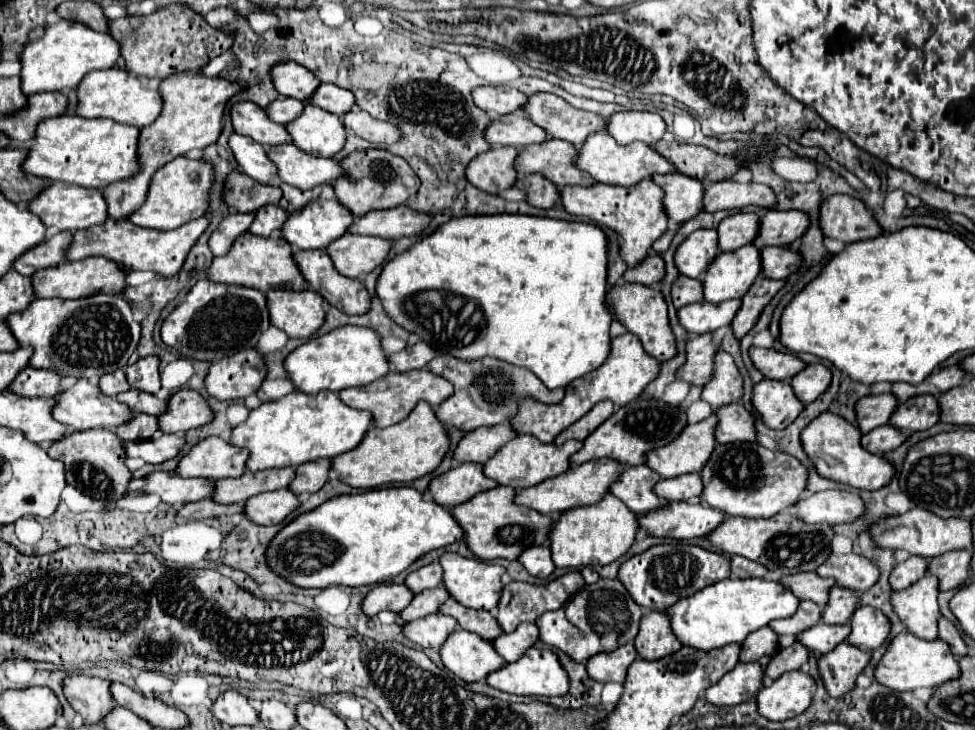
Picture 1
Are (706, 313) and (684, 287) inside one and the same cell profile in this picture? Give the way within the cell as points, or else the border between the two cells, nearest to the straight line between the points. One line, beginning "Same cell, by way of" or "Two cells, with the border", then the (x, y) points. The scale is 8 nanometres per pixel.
Two cells, with the border (678, 309), (684, 308), (689, 304), (701, 303), (706, 301)

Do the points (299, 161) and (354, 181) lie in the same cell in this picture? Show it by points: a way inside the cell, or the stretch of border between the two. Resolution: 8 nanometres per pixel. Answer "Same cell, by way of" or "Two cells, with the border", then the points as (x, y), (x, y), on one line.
Two cells, with the border (333, 185), (334, 183), (336, 183), (337, 180), (340, 180), (341, 178), (344, 178), (346, 176), (346, 170), (341, 166), (340, 161)

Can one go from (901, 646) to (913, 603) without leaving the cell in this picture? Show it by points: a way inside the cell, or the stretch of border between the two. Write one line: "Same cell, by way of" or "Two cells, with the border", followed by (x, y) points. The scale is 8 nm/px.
Two cells, with the border (907, 631), (912, 632), (915, 636), (918, 636), (923, 640), (933, 641), (939, 639)

